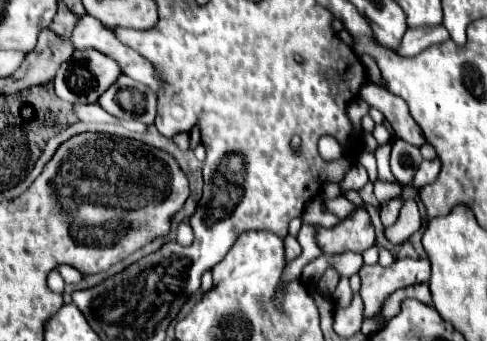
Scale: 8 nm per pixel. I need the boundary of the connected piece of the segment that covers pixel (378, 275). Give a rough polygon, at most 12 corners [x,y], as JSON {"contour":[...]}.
{"contour":[[429,259],[363,265],[363,319],[381,315],[401,287],[427,283]]}

